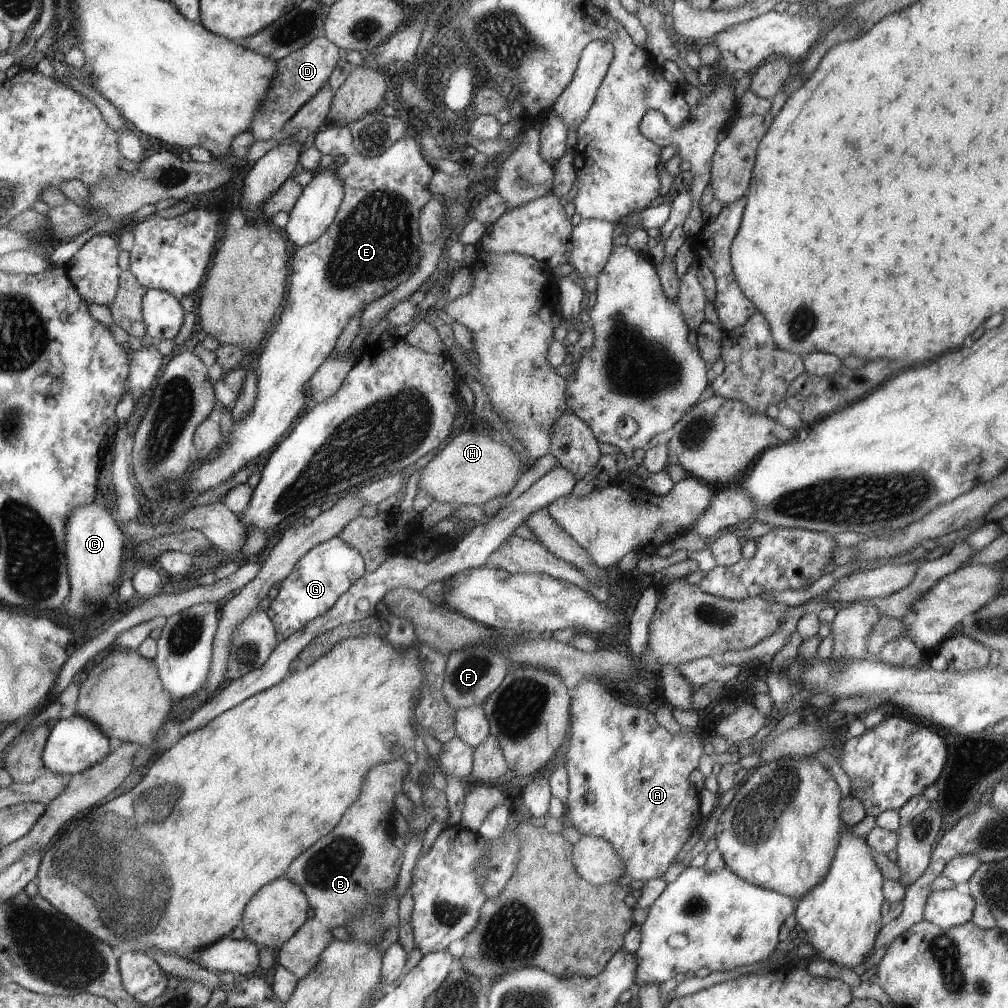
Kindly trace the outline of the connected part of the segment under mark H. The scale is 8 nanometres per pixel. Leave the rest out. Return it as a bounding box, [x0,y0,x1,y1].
[416,430,525,507]

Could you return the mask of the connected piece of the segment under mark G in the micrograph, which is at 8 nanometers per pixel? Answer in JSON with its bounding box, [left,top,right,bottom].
[267,536,366,642]

